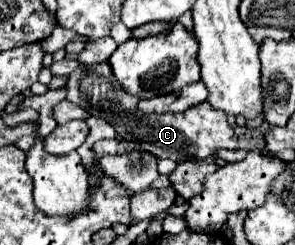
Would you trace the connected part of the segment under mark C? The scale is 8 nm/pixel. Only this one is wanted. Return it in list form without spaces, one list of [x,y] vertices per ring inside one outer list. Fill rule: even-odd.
[[[109,62],[79,66],[69,76],[65,90],[69,102],[79,104],[81,98],[81,106],[93,112],[93,116],[109,120],[109,124],[113,124],[113,128],[117,130],[117,136],[129,142],[137,142],[145,152],[157,158],[171,158],[175,162],[183,162],[185,158],[207,158],[221,148],[237,148],[237,138],[227,122],[225,112],[215,110],[209,102],[203,102],[201,106],[191,106],[189,110],[179,114],[147,114],[137,110],[139,100],[135,96],[129,96],[121,88]]]

